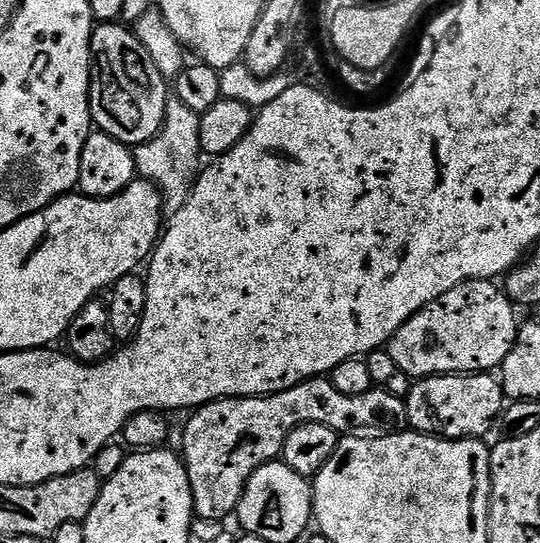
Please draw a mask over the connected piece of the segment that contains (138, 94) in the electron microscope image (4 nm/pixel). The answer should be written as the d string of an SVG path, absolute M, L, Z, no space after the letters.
M120 21L99 24L93 30L90 109L99 130L129 145L150 141L162 129L169 98L169 80L154 65L154 57L146 53L135 30Z

